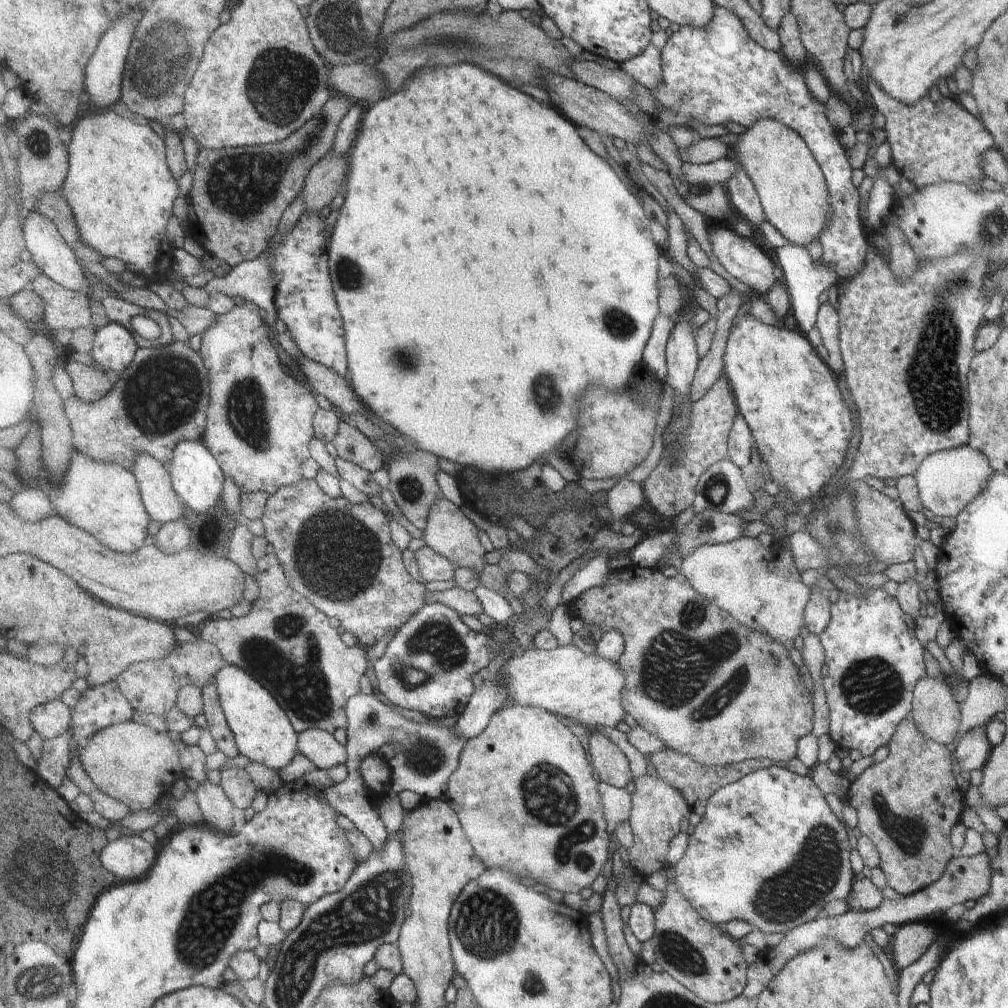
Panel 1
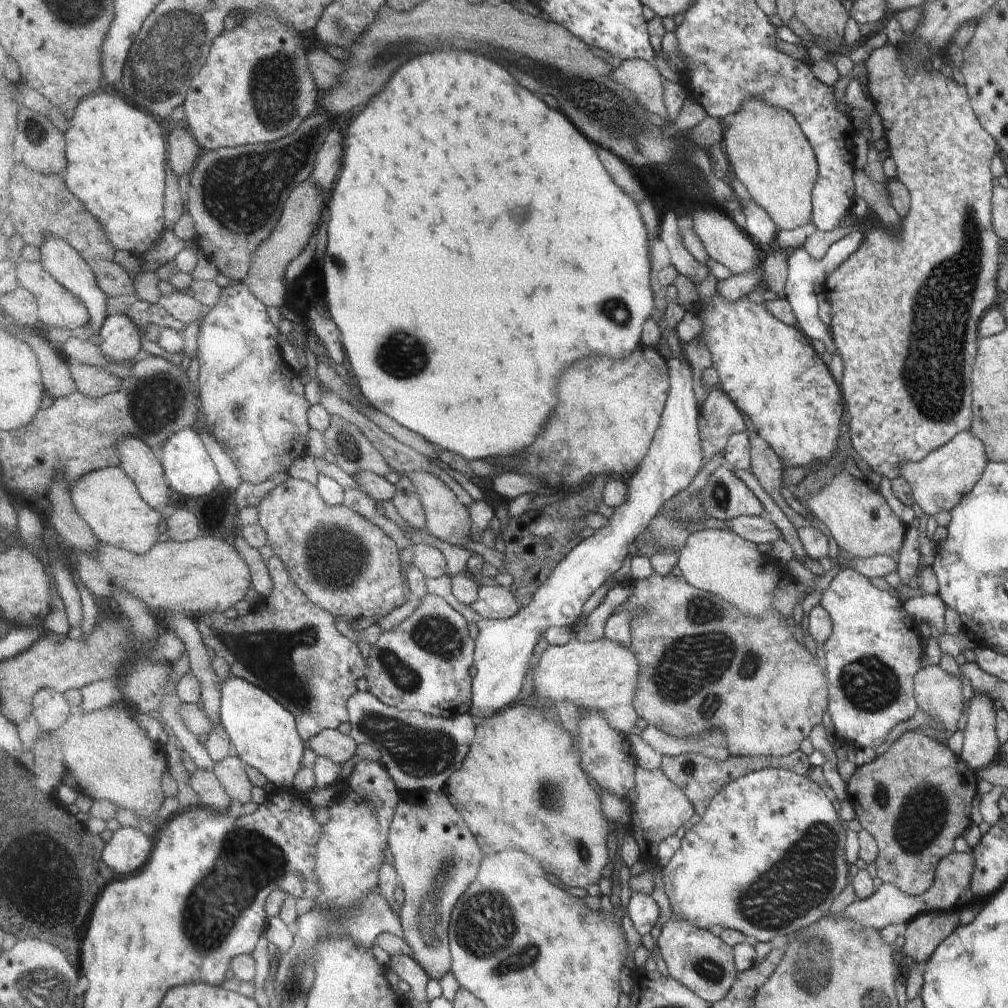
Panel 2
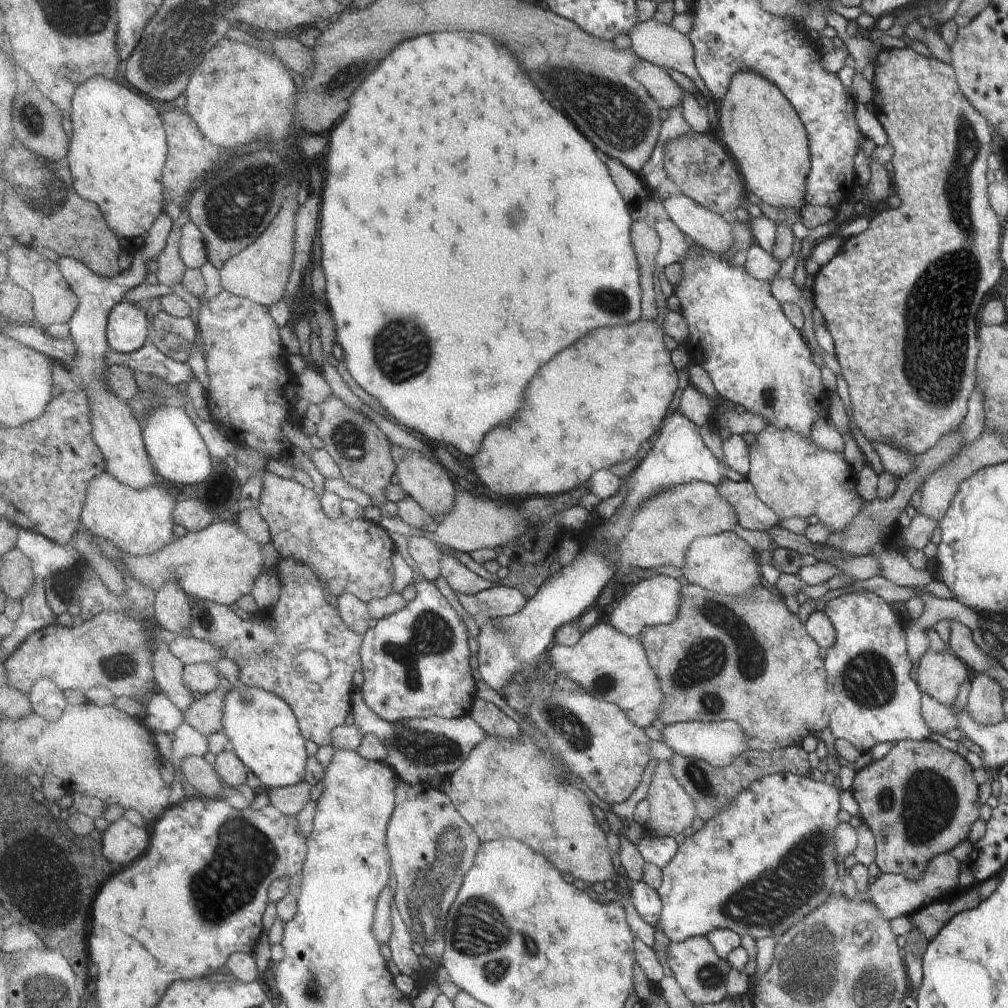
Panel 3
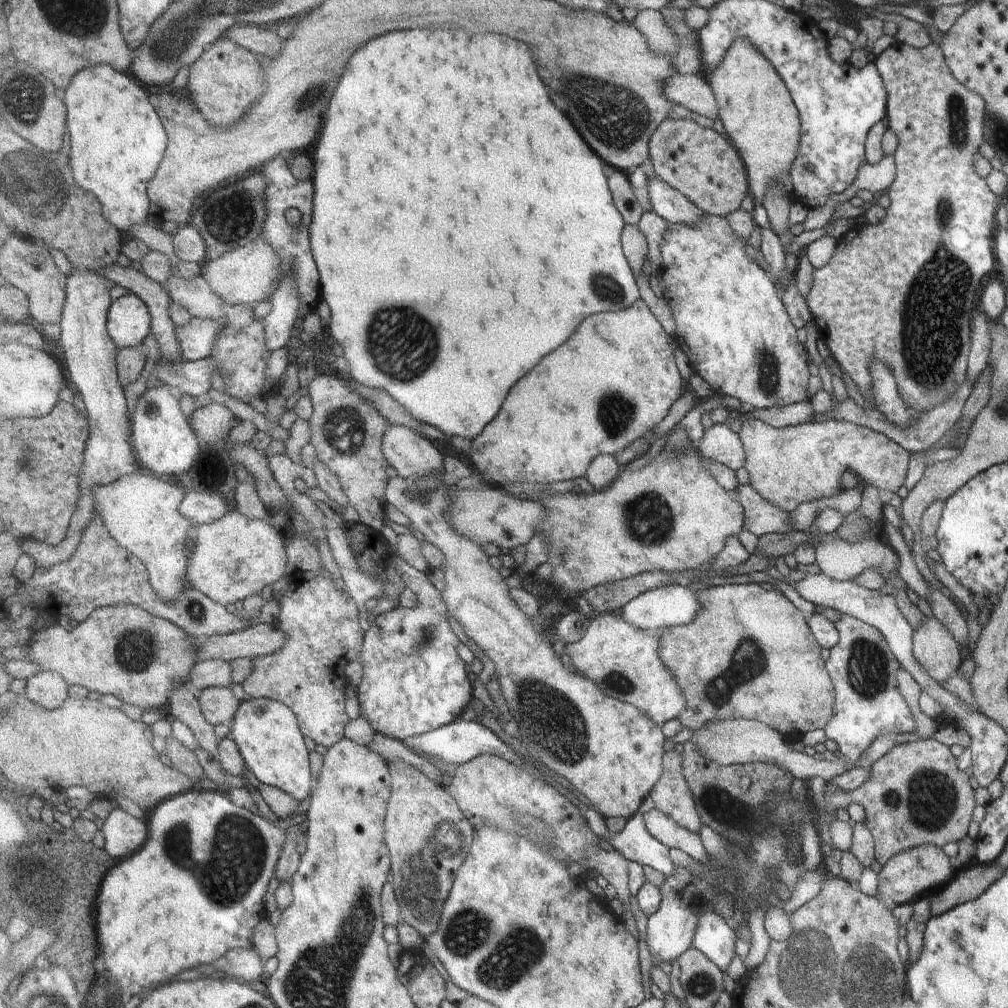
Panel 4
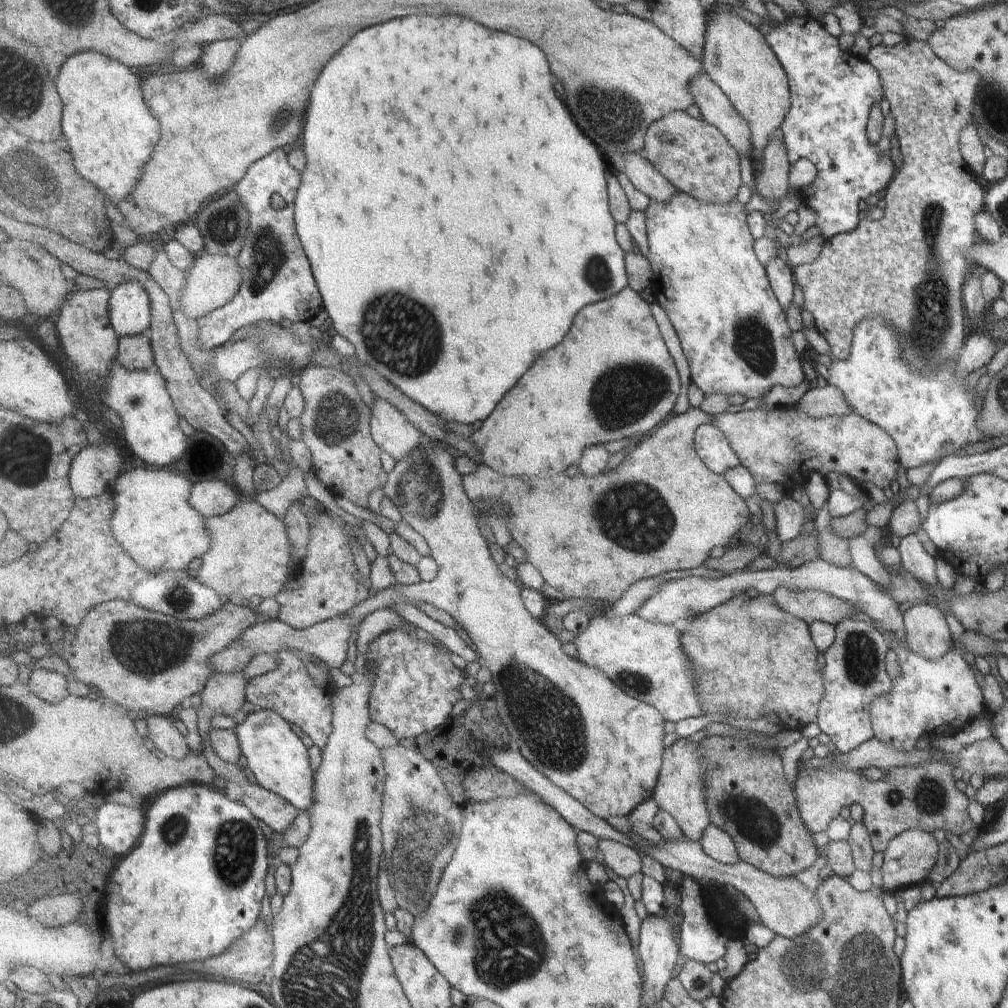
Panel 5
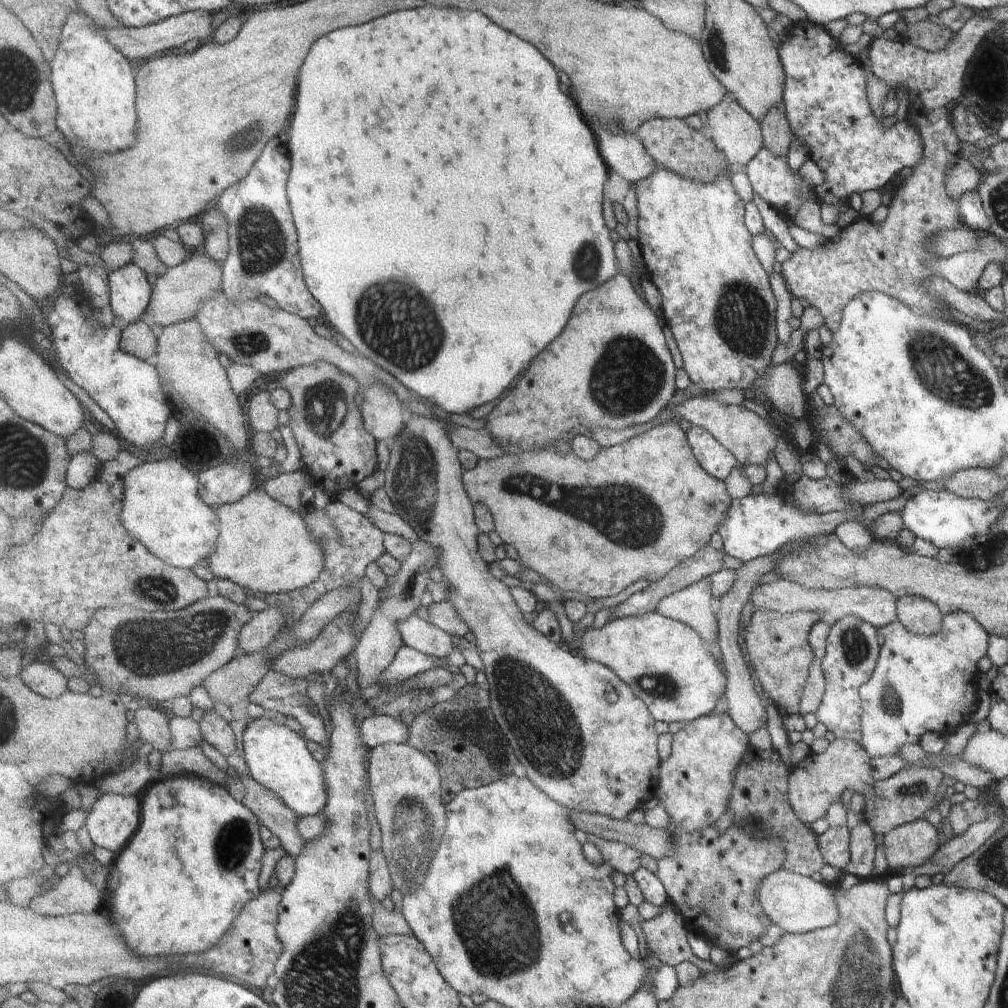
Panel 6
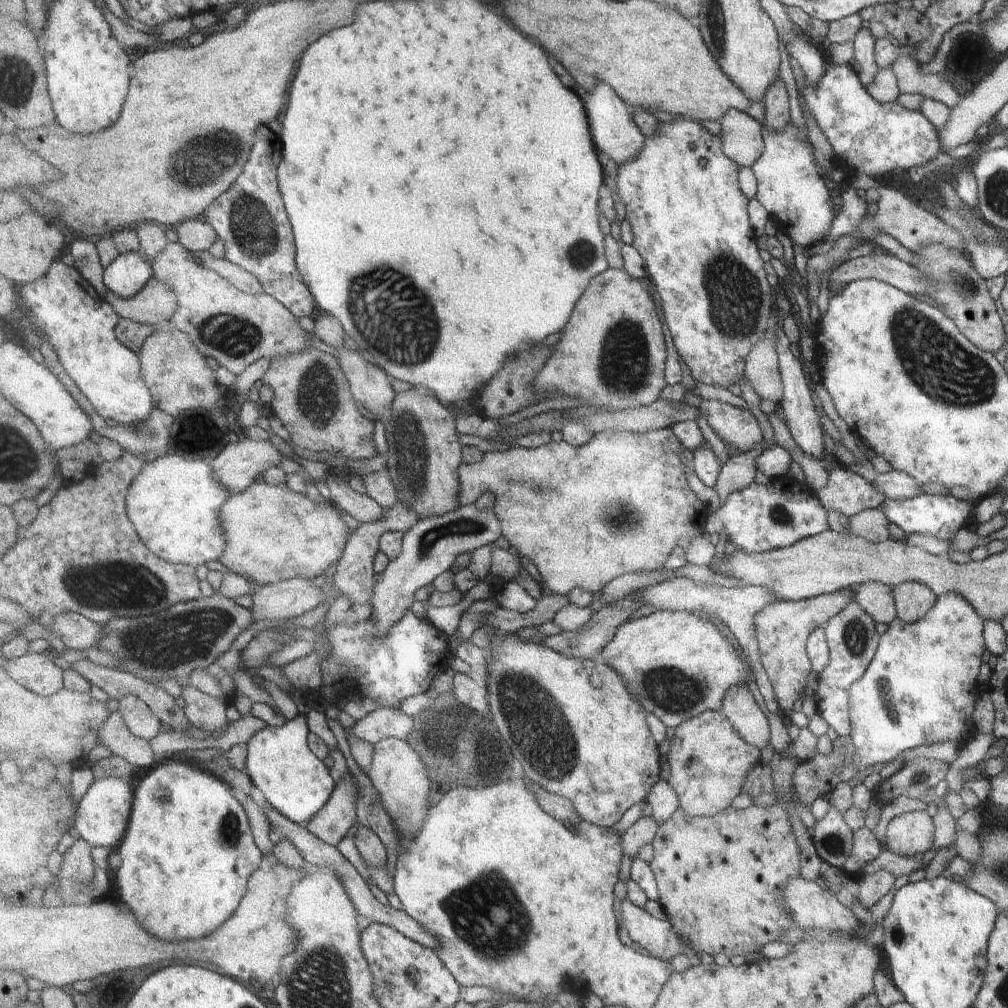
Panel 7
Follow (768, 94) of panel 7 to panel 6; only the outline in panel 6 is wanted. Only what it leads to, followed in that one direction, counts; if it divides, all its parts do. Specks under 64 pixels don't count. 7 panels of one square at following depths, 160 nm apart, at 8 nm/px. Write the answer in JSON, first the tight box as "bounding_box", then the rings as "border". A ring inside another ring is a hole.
{"bounding_box":[759,103,793,157],"border":[[[783,103],[769,110],[759,123],[762,147],[777,157],[791,157],[793,134],[786,121]]]}

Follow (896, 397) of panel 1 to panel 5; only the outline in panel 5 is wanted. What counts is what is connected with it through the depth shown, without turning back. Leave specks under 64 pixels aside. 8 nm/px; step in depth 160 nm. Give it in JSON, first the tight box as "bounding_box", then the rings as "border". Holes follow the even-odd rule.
{"bounding_box":[790,36,984,375],"border":[[[903,36],[901,41],[893,46],[886,46],[882,43],[871,47],[864,59],[877,71],[877,76],[882,86],[882,93],[885,100],[889,102],[890,115],[894,120],[894,134],[897,138],[897,146],[901,153],[901,167],[893,169],[890,181],[886,184],[881,193],[880,206],[883,210],[883,217],[877,221],[869,219],[858,220],[857,226],[845,234],[838,234],[828,238],[822,244],[820,255],[815,262],[806,265],[797,265],[790,268],[794,284],[798,284],[803,293],[803,308],[811,312],[813,316],[814,328],[825,338],[829,345],[830,352],[836,359],[844,361],[849,356],[850,342],[852,341],[852,332],[854,326],[865,317],[880,317],[889,327],[896,329],[896,334],[900,337],[902,345],[902,356],[904,360],[913,368],[913,372],[918,375],[927,375],[942,363],[950,359],[960,357],[960,348],[966,340],[965,324],[963,323],[963,306],[961,298],[961,289],[964,278],[970,275],[966,255],[973,243],[977,242],[978,235],[974,225],[974,217],[980,211],[984,211],[984,191],[976,181],[976,176],[965,166],[958,149],[959,131],[967,124],[972,123],[971,108],[973,98],[975,98],[975,86],[979,80],[978,74],[974,70],[956,71],[948,64],[945,64],[940,58],[937,58],[929,45],[925,41],[911,39],[909,36]]]}

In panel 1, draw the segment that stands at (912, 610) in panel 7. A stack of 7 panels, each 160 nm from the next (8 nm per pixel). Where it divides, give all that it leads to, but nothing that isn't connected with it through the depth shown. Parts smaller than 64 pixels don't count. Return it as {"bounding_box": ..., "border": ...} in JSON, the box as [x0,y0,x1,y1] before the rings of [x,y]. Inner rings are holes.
{"bounding_box":[909,676,960,745],"border":[[[927,676],[920,678],[915,681],[912,690],[909,719],[926,739],[940,745],[954,741],[960,725],[960,705],[951,690],[952,687],[944,676],[940,680]]]}

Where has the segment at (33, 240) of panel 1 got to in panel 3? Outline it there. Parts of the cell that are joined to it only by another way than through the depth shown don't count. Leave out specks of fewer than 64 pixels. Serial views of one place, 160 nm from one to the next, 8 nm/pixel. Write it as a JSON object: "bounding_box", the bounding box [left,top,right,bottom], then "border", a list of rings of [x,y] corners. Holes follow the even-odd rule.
{"bounding_box":[56,213,174,490],"border":[[[167,213],[160,214],[156,224],[150,230],[145,246],[134,254],[131,267],[116,277],[105,278],[98,275],[87,263],[73,255],[59,256],[56,262],[61,274],[67,279],[69,286],[80,300],[80,308],[68,322],[70,338],[74,340],[78,352],[76,366],[72,371],[90,398],[94,439],[106,458],[107,471],[135,490],[148,489],[157,484],[156,468],[153,466],[144,441],[143,422],[135,418],[129,404],[120,399],[106,385],[104,374],[109,368],[106,363],[106,354],[111,349],[107,338],[107,325],[109,315],[119,303],[125,300],[127,290],[152,279],[147,262],[153,258],[157,260],[165,250],[168,238],[174,233],[173,221]]]}

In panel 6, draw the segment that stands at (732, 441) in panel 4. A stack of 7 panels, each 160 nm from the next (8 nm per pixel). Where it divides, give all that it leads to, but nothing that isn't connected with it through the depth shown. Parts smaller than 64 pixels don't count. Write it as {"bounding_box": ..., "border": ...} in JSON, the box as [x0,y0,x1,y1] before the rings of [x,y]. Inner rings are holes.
{"bounding_box":[687,426,738,481],"border":[[[692,426],[687,434],[692,452],[701,466],[718,479],[726,481],[738,465],[735,455],[728,451],[706,428]]]}

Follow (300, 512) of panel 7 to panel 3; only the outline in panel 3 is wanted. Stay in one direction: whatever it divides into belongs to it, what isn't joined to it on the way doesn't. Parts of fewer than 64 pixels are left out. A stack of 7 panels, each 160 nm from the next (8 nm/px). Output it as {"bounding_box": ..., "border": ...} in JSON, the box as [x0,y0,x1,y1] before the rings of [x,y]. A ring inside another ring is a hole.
{"bounding_box":[120,521,278,607],"border":[[[221,521],[218,523],[211,523],[199,532],[187,532],[186,535],[178,537],[175,541],[163,549],[158,550],[157,553],[151,556],[135,556],[131,553],[123,553],[120,562],[127,567],[126,570],[131,573],[139,582],[152,588],[157,594],[162,586],[169,581],[177,581],[181,588],[188,594],[192,601],[211,601],[218,605],[227,605],[228,607],[235,607],[235,602],[245,596],[245,594],[252,594],[256,578],[268,569],[273,572],[278,572],[277,564],[270,567],[264,567],[263,562],[263,548],[259,543],[249,538],[249,535],[239,526],[239,524],[228,524]]]}

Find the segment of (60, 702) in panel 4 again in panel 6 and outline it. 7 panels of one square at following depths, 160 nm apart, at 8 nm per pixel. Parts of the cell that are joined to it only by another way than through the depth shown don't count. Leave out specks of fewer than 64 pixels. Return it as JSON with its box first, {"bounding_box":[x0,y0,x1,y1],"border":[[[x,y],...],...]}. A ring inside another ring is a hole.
{"bounding_box":[20,662,69,698],"border":[[[33,662],[23,668],[20,676],[37,694],[47,698],[59,698],[69,689],[68,678],[51,663]]]}

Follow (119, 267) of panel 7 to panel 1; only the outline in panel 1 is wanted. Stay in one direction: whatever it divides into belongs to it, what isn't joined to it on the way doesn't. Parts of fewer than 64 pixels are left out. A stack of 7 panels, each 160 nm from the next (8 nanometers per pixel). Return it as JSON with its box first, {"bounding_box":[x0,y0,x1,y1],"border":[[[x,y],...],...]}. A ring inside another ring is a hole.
{"bounding_box":[91,322,139,377],"border":[[[109,322],[95,332],[91,354],[96,364],[112,377],[119,377],[135,360],[139,346],[135,333],[121,323]]]}

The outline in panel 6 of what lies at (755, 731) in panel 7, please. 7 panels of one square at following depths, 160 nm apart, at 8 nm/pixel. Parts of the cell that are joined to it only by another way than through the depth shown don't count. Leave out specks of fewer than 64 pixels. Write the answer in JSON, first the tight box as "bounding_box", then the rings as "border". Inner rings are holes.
{"bounding_box":[718,534,829,735],"border":[[[827,534],[823,535],[813,535],[809,538],[803,539],[802,541],[790,542],[784,545],[781,545],[778,549],[775,549],[771,554],[760,556],[750,561],[745,561],[743,566],[737,570],[738,579],[735,583],[735,586],[731,589],[731,592],[728,592],[721,600],[720,600],[720,611],[718,612],[718,625],[719,625],[719,646],[722,652],[722,658],[724,666],[727,670],[728,675],[728,685],[726,686],[726,700],[728,706],[728,714],[734,720],[734,723],[748,735],[750,732],[753,732],[757,729],[765,728],[765,720],[766,714],[761,706],[761,702],[759,702],[759,698],[755,693],[755,689],[753,687],[753,683],[751,678],[749,677],[749,665],[747,658],[744,654],[744,646],[742,645],[742,633],[741,633],[741,616],[743,616],[743,608],[745,608],[745,603],[747,602],[752,589],[756,586],[756,582],[762,574],[767,574],[767,572],[771,572],[778,567],[778,564],[782,560],[782,557],[785,557],[789,553],[795,553],[796,551],[801,551],[804,547],[817,547],[823,540],[824,536],[829,536]]]}

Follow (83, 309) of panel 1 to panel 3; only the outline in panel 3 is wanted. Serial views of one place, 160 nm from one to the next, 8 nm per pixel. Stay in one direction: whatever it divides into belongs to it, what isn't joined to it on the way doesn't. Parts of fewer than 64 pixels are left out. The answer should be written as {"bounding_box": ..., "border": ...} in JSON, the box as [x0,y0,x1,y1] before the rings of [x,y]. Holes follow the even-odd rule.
{"bounding_box":[7,242,80,328],"border":[[[14,242],[7,249],[10,263],[8,266],[9,278],[15,284],[22,286],[34,296],[34,311],[36,322],[43,328],[49,328],[57,323],[68,323],[80,308],[80,300],[67,279],[61,274],[57,263],[39,255],[38,250]]]}

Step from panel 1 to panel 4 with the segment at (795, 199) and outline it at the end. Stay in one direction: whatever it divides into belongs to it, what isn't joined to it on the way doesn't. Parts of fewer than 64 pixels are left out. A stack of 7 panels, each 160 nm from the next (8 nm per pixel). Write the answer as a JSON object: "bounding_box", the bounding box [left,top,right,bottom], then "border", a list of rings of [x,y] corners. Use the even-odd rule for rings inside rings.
{"bounding_box":[706,39,801,203],"border":[[[738,39],[726,54],[725,60],[711,74],[706,74],[706,77],[718,102],[719,119],[745,163],[748,192],[754,202],[759,203],[772,183],[788,183],[787,174],[797,158],[801,137],[799,114],[795,103],[772,63],[748,39]]]}

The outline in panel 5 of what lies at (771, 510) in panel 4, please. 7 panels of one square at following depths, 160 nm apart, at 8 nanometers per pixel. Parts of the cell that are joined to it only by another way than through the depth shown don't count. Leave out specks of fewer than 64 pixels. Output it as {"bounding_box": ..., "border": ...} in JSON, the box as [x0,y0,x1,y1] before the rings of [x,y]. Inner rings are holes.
{"bounding_box":[772,498,816,543],"border":[[[785,498],[778,501],[776,504],[772,504],[773,514],[775,516],[775,529],[776,535],[778,536],[781,543],[789,542],[798,536],[799,531],[801,530],[801,525],[805,519],[813,518],[816,510],[810,506],[808,511],[805,511],[799,506],[799,504],[792,498]]]}

